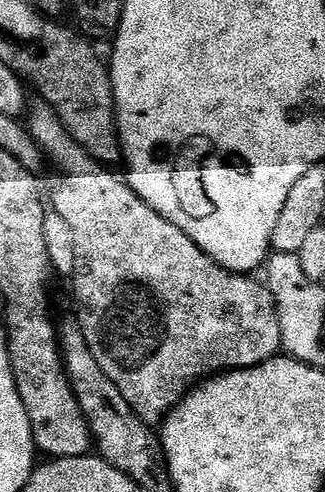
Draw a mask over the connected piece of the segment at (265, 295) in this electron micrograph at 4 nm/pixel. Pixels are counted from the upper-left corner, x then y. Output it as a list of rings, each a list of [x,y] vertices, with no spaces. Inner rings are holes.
[[[41,100],[35,101],[28,110],[28,129],[36,144],[42,149],[43,155],[52,165],[58,169],[58,179],[54,182],[54,191],[49,191],[48,198],[52,203],[52,209],[64,216],[64,221],[72,228],[76,239],[76,268],[72,275],[74,281],[74,294],[82,301],[82,319],[80,325],[84,336],[90,345],[90,351],[96,356],[100,368],[120,388],[120,396],[132,404],[134,411],[145,422],[158,424],[166,418],[171,410],[190,393],[192,387],[216,374],[224,374],[227,370],[243,370],[249,366],[259,366],[270,358],[279,357],[282,350],[282,329],[278,319],[278,305],[272,296],[269,285],[260,283],[254,276],[236,274],[233,270],[225,270],[212,256],[208,256],[198,247],[192,239],[184,234],[176,224],[164,220],[160,212],[156,212],[143,198],[136,196],[136,192],[130,187],[129,182],[121,173],[113,174],[113,169],[107,168],[103,163],[94,161],[94,158],[64,128],[64,124],[52,112],[52,108]]]

